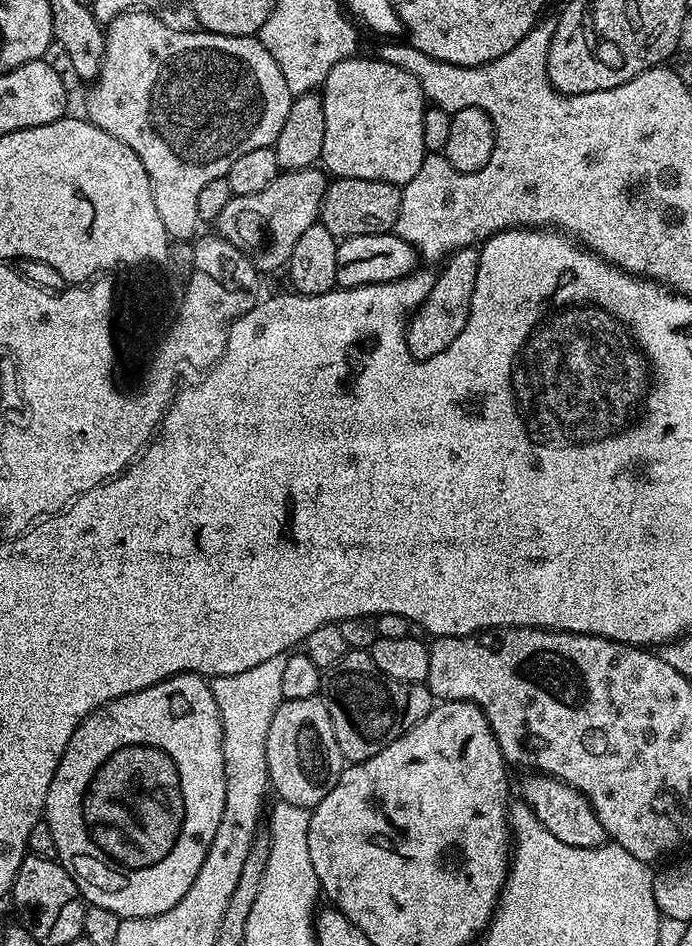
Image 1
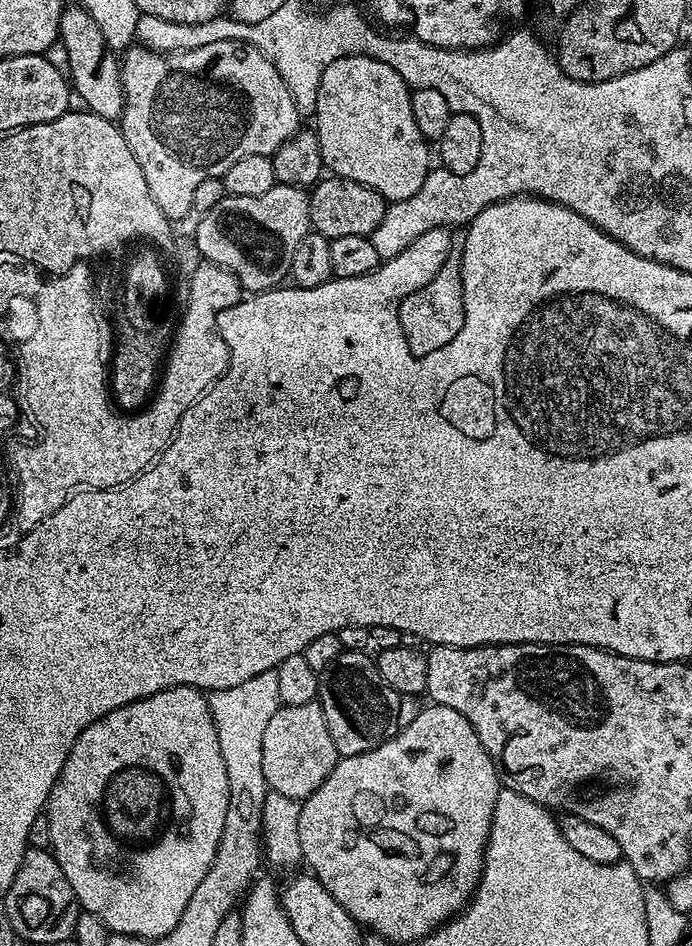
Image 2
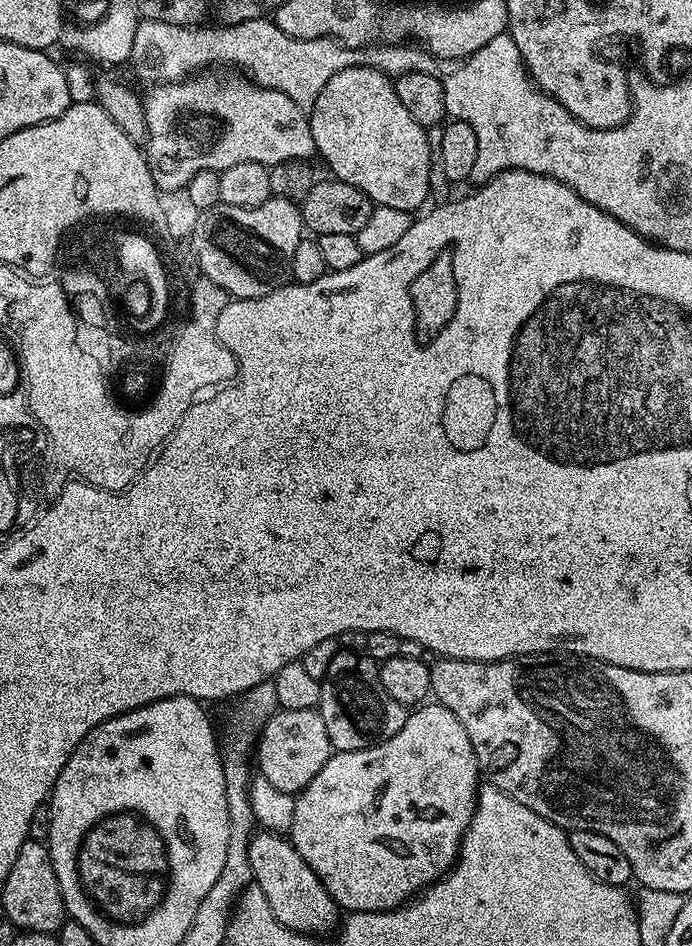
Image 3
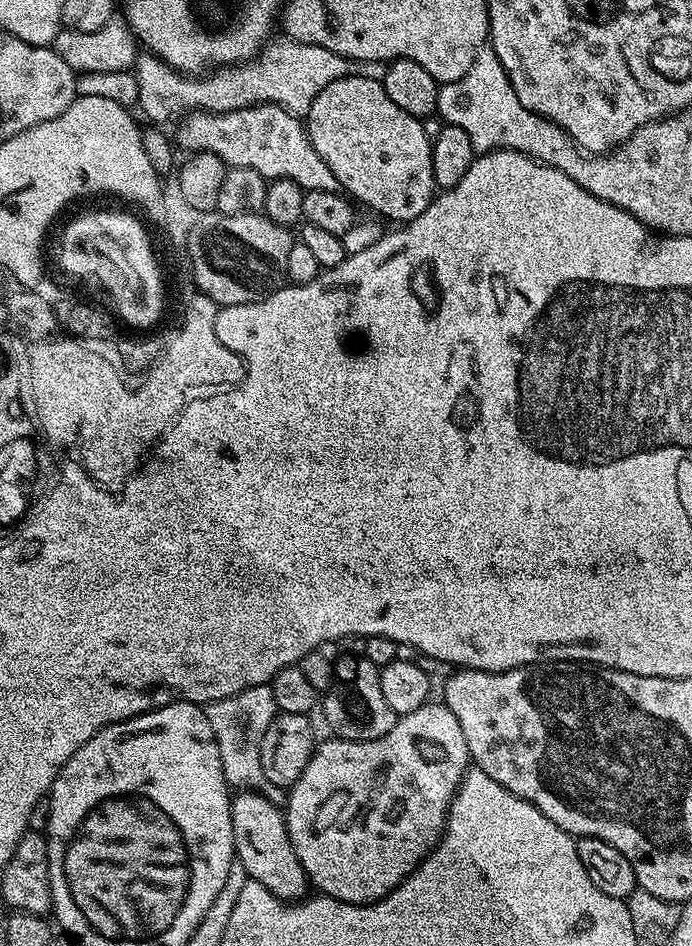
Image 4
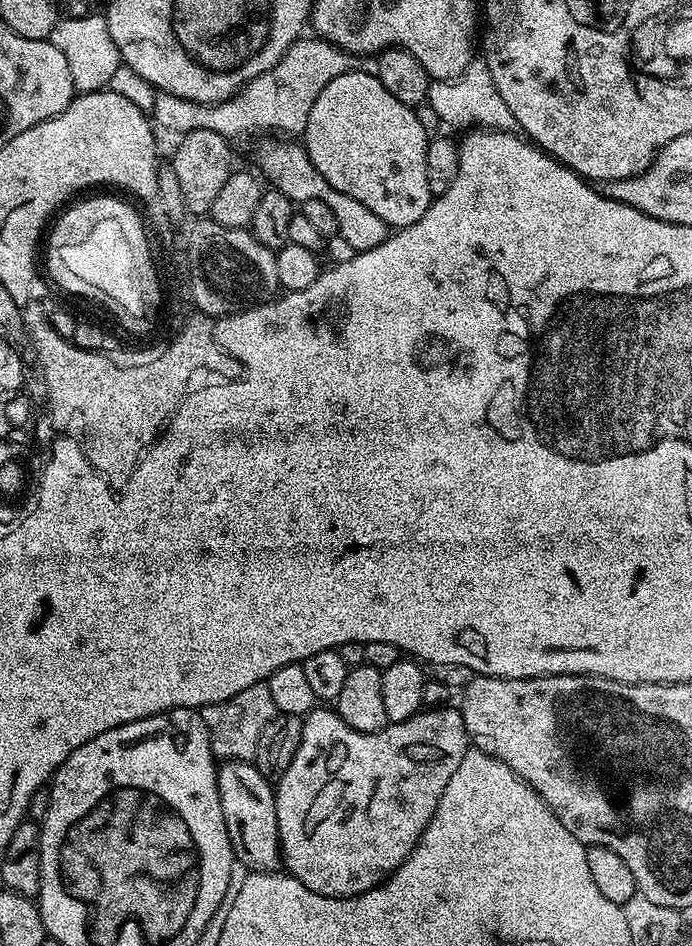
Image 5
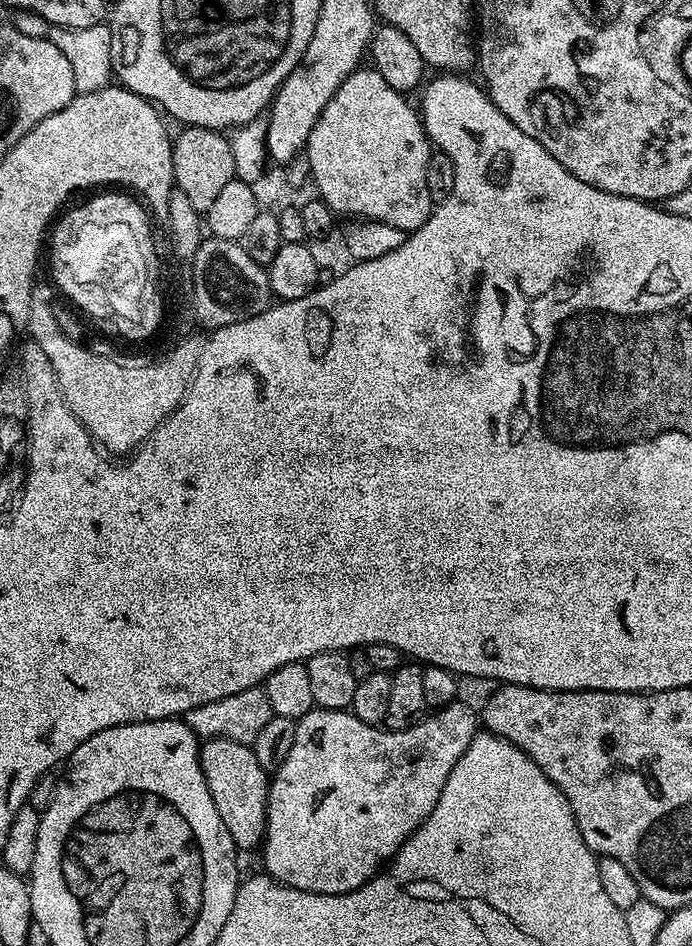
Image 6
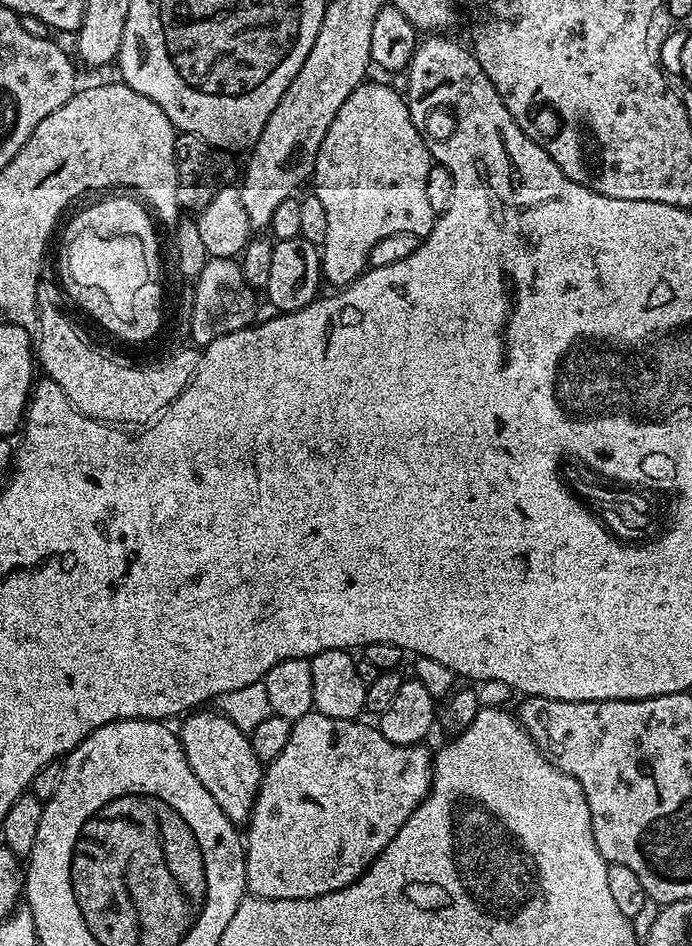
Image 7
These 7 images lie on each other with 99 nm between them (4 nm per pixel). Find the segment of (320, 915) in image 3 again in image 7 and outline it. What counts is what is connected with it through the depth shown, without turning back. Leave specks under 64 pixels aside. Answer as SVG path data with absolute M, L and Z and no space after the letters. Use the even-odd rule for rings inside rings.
M196 710L183 717L184 725L178 728L180 745L184 747L190 770L210 790L210 798L222 806L222 814L237 826L247 825L252 816L256 795L260 789L262 765L254 754L249 733L243 732L230 718L215 710Z

